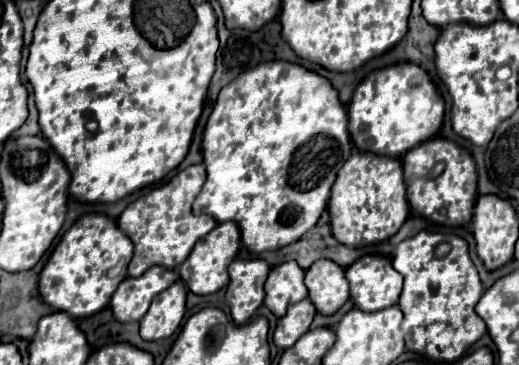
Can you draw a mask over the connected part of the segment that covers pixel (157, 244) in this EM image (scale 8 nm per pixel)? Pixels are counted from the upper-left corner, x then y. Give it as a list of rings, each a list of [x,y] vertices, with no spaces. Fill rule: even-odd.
[[[193,164],[177,172],[169,182],[165,182],[159,188],[153,188],[149,194],[141,196],[139,200],[131,202],[123,214],[119,216],[119,228],[131,238],[135,246],[133,260],[129,264],[129,276],[141,276],[147,268],[159,264],[165,268],[177,268],[181,266],[181,260],[189,256],[193,250],[193,244],[205,236],[205,232],[211,232],[217,222],[211,216],[193,216],[191,204],[195,196],[199,194],[201,186],[205,184],[205,166]],[[179,228],[185,228],[181,232]]]

